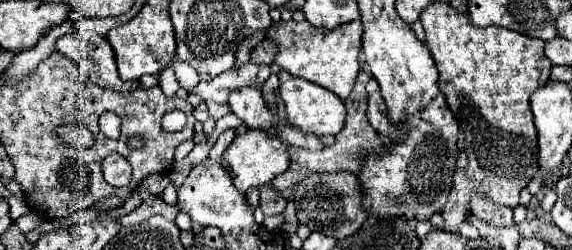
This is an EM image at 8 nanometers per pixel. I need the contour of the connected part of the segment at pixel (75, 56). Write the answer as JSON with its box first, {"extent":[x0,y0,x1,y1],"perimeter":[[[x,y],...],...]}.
{"extent":[56,31,140,91],"perimeter":[[[78,31],[62,35],[56,41],[56,51],[68,55],[80,71],[94,81],[98,87],[112,91],[134,91],[140,87],[138,81],[122,81],[114,65],[114,49],[96,31]]]}

